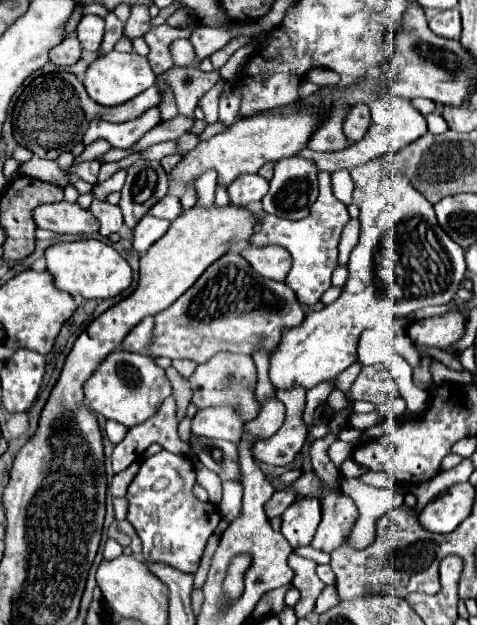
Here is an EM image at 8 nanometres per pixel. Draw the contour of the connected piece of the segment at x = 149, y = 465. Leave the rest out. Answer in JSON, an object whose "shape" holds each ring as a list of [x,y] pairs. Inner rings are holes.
{"shape":[[[160,450],[158,454],[146,458],[138,470],[138,474],[134,476],[130,488],[128,488],[128,520],[132,522],[132,526],[136,528],[138,536],[142,536],[142,546],[144,546],[144,560],[148,564],[166,564],[172,566],[180,572],[190,572],[194,574],[200,566],[200,558],[206,546],[208,536],[214,532],[214,528],[220,522],[220,512],[216,504],[210,502],[200,502],[194,494],[192,494],[192,486],[196,484],[196,472],[194,472],[194,464],[190,458],[186,456],[178,456],[172,454],[168,450]]]}

